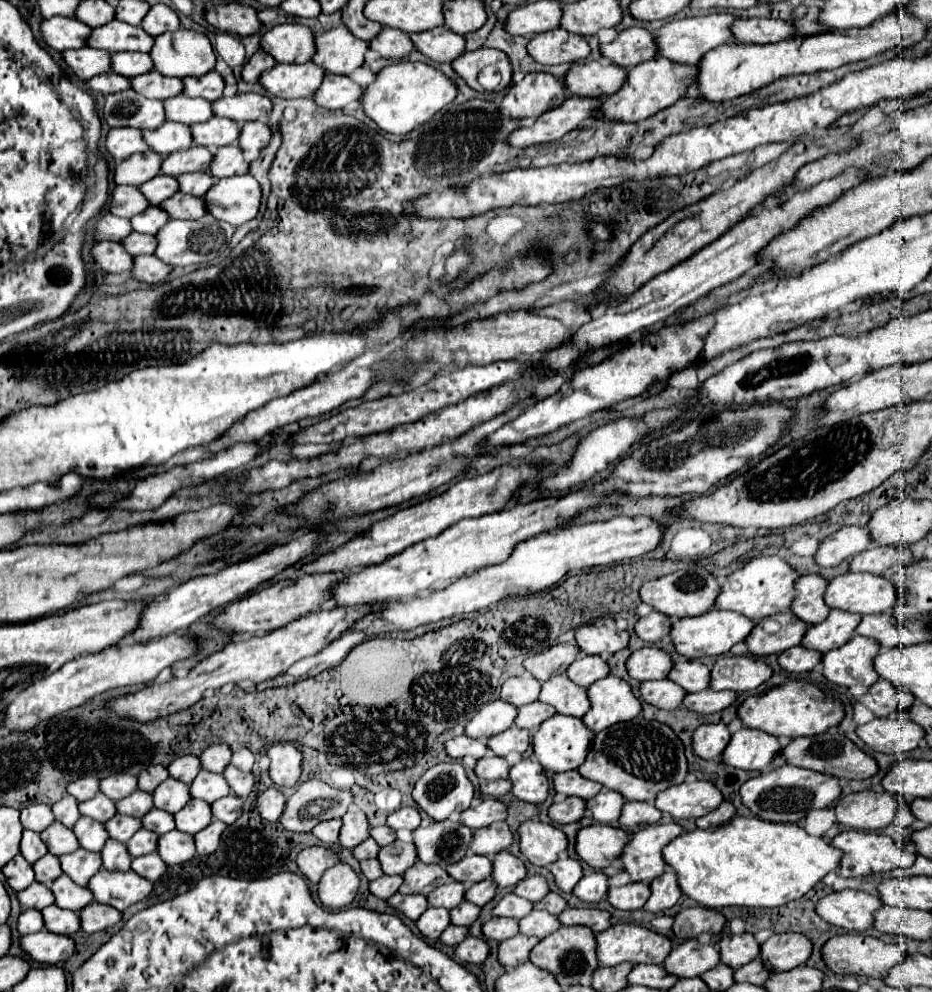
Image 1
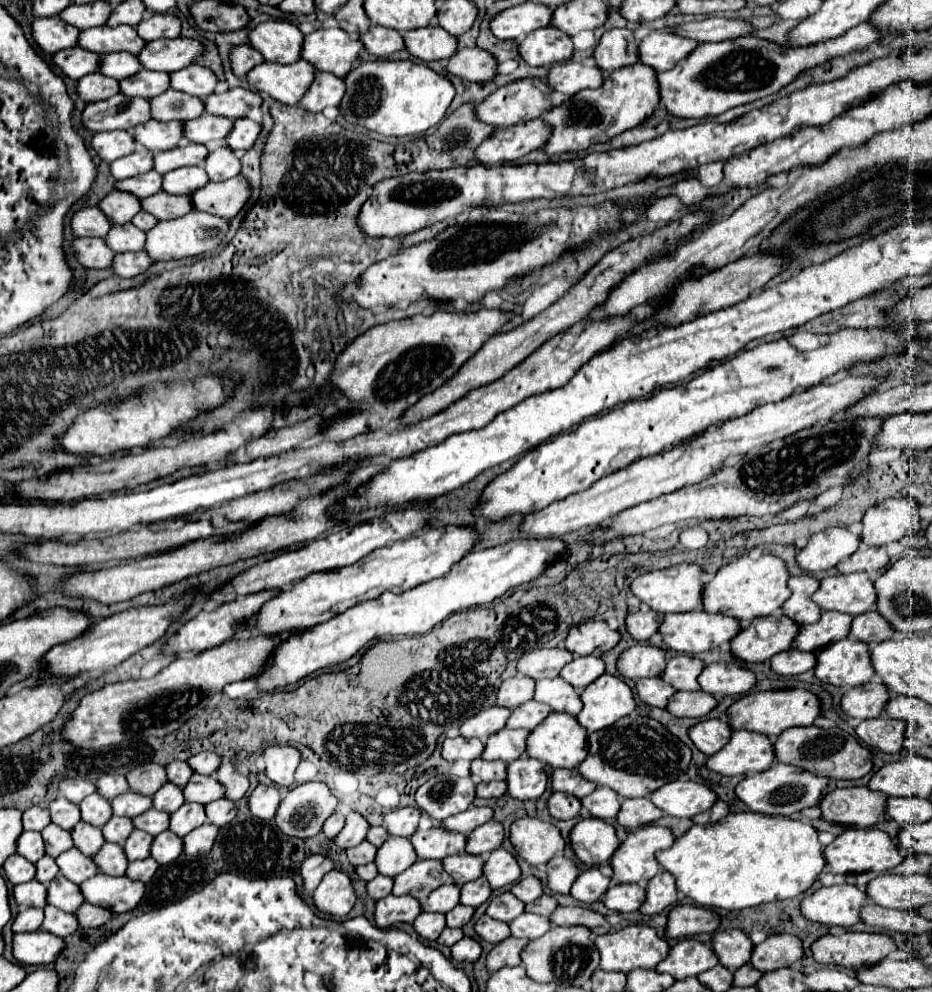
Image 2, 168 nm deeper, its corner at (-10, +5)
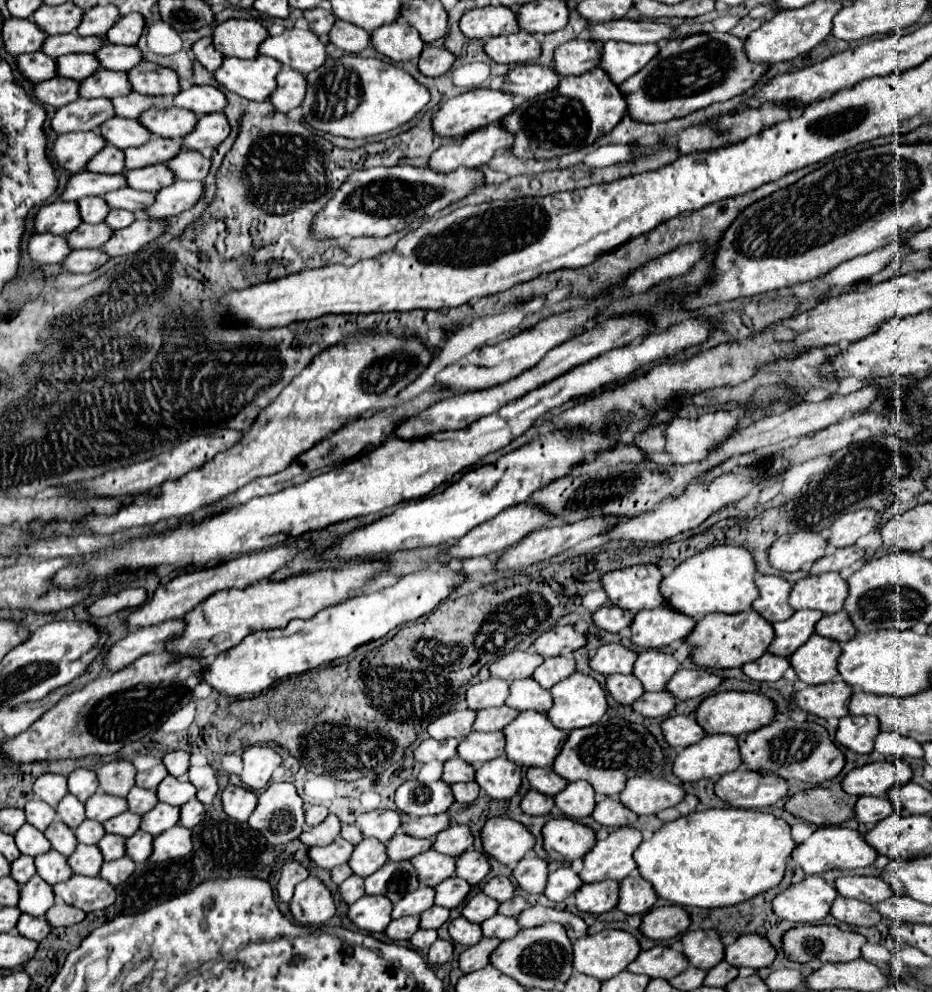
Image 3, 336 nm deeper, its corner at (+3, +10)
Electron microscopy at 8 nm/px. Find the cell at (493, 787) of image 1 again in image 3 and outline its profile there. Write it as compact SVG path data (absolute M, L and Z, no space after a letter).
M472 781L472 783L454 783L452 785L452 793L456 797L458 803L472 803L476 797L478 797L478 783Z

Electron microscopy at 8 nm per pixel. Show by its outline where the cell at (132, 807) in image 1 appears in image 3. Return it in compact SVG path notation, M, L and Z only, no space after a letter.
M98 789L88 801L86 801L86 817L94 821L108 821L110 817L116 817L120 813L128 811L128 801L126 797L118 795L108 795L102 789Z

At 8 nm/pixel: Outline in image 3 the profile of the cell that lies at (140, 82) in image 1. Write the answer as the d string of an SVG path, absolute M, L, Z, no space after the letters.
M98 69L92 77L80 83L80 97L82 99L96 99L96 97L120 97L132 93L132 83L128 79L128 73L124 71L110 71L110 69Z

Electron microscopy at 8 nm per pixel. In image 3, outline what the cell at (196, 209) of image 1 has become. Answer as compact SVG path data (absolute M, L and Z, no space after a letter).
M124 187L124 189L116 189L112 193L106 193L104 199L108 201L108 205L112 209L128 209L132 213L142 213L144 209L148 209L156 195L154 193L144 193L132 187Z

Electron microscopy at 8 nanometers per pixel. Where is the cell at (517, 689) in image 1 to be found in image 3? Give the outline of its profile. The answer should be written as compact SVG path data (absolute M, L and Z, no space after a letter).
M498 677L480 681L466 691L466 707L474 711L480 711L486 707L500 707L508 699L508 689L510 689L508 681Z

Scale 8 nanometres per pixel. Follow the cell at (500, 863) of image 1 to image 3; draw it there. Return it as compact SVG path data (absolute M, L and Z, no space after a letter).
M466 851L456 859L456 877L468 881L472 887L478 885L490 873L490 863L482 851Z

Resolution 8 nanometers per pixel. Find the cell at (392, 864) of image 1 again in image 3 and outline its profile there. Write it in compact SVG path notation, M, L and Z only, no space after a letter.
M366 837L366 839L362 839L362 843L356 845L348 865L352 867L354 875L368 877L374 871L378 871L386 861L388 861L386 845L374 837Z

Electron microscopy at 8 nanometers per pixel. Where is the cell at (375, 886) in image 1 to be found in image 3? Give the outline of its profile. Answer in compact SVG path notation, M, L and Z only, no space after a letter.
M358 875L348 877L348 879L340 885L340 893L342 893L342 899L344 899L348 905L354 903L356 899L360 899L360 897L366 895L366 893L364 893L364 879L358 877Z

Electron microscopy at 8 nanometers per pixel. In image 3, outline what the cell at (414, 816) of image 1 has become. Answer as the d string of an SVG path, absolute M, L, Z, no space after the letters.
M382 809L368 811L356 819L356 827L362 829L364 837L376 837L382 843L388 843L400 829L400 813Z

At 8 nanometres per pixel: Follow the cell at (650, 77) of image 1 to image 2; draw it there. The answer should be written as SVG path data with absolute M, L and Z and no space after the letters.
M637 62L625 68L617 68L603 78L603 84L595 90L581 90L561 106L551 108L543 120L551 126L551 136L543 150L547 156L563 152L587 150L593 144L607 142L613 136L641 124L659 104L659 86L655 72L649 66Z

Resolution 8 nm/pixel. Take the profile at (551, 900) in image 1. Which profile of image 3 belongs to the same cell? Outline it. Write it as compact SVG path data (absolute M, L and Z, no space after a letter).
M518 895L518 897L510 899L510 901L504 901L504 903L500 905L498 913L502 913L502 915L512 915L512 917L518 917L518 915L520 915L520 913L526 909L526 905L528 905L528 901L526 901L522 895Z

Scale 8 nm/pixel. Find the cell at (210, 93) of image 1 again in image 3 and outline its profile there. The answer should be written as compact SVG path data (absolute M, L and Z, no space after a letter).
M142 61L128 71L134 91L142 95L176 95L180 93L178 73L170 67L162 67L150 61Z

